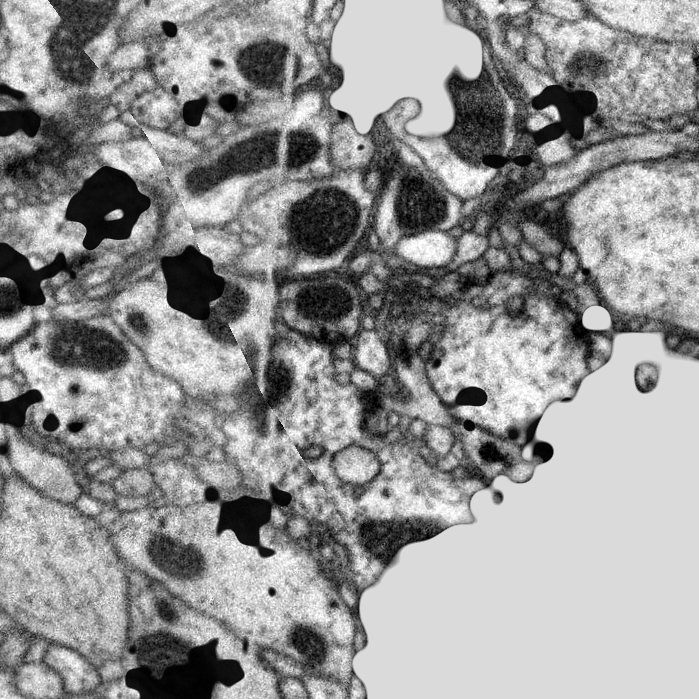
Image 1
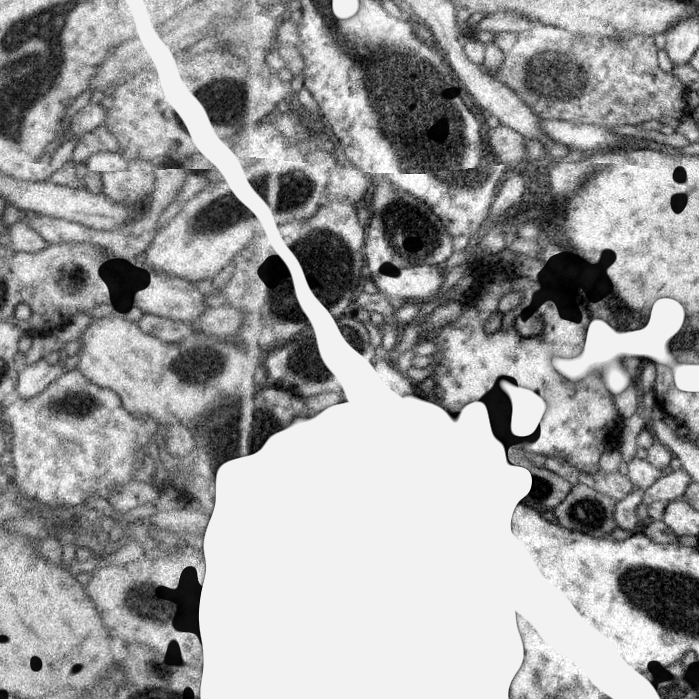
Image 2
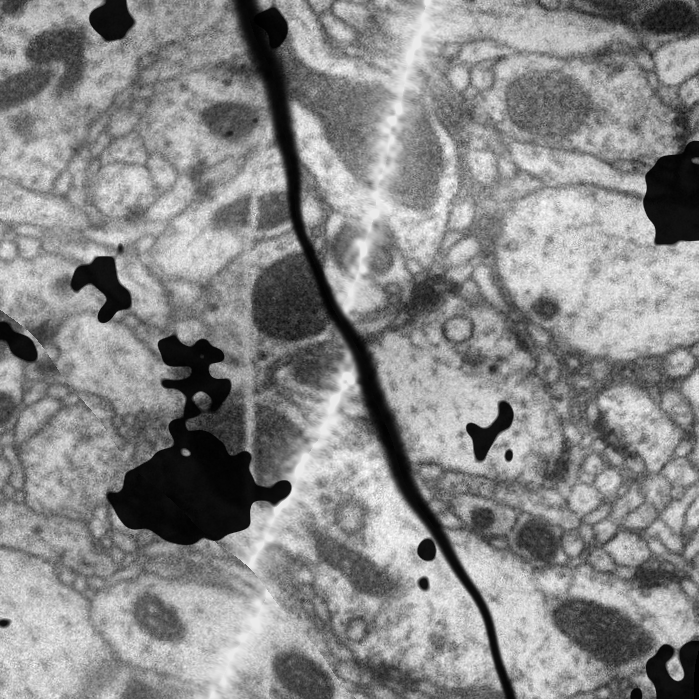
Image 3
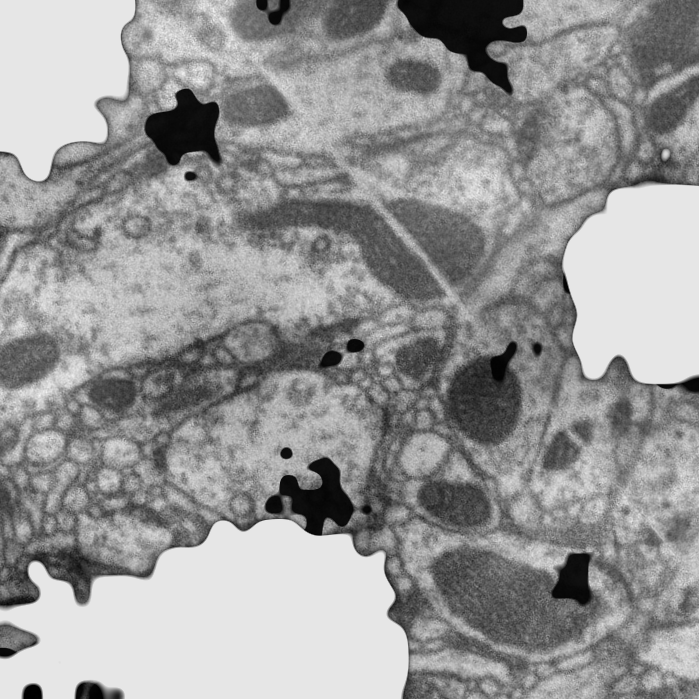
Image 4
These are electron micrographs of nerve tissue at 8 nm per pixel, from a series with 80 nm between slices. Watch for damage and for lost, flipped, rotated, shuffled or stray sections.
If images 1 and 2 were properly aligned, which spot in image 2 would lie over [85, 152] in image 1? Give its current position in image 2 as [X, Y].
[47, 206]

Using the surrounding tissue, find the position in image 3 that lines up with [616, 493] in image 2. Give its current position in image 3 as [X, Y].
[562, 519]

